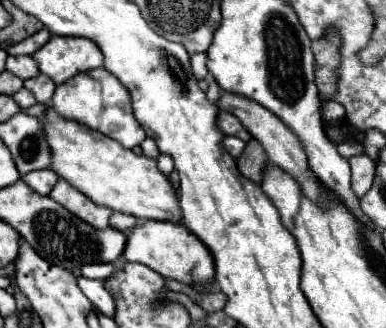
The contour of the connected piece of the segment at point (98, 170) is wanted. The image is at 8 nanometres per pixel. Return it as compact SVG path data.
M49 107L43 121L47 127L47 141L51 145L51 169L77 187L83 195L91 197L91 201L137 219L171 221L183 225L179 193L169 175L157 169L155 159L135 155L131 149L119 145L107 135L59 117L53 107Z

